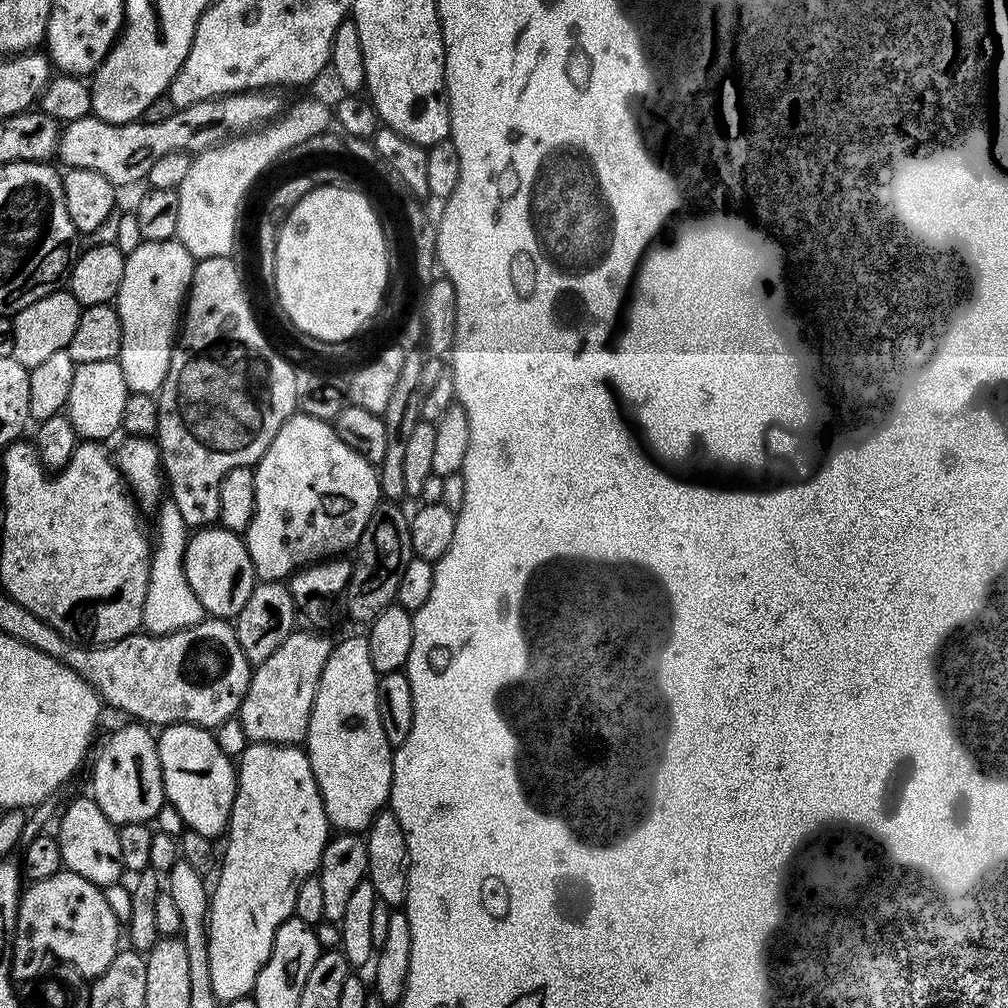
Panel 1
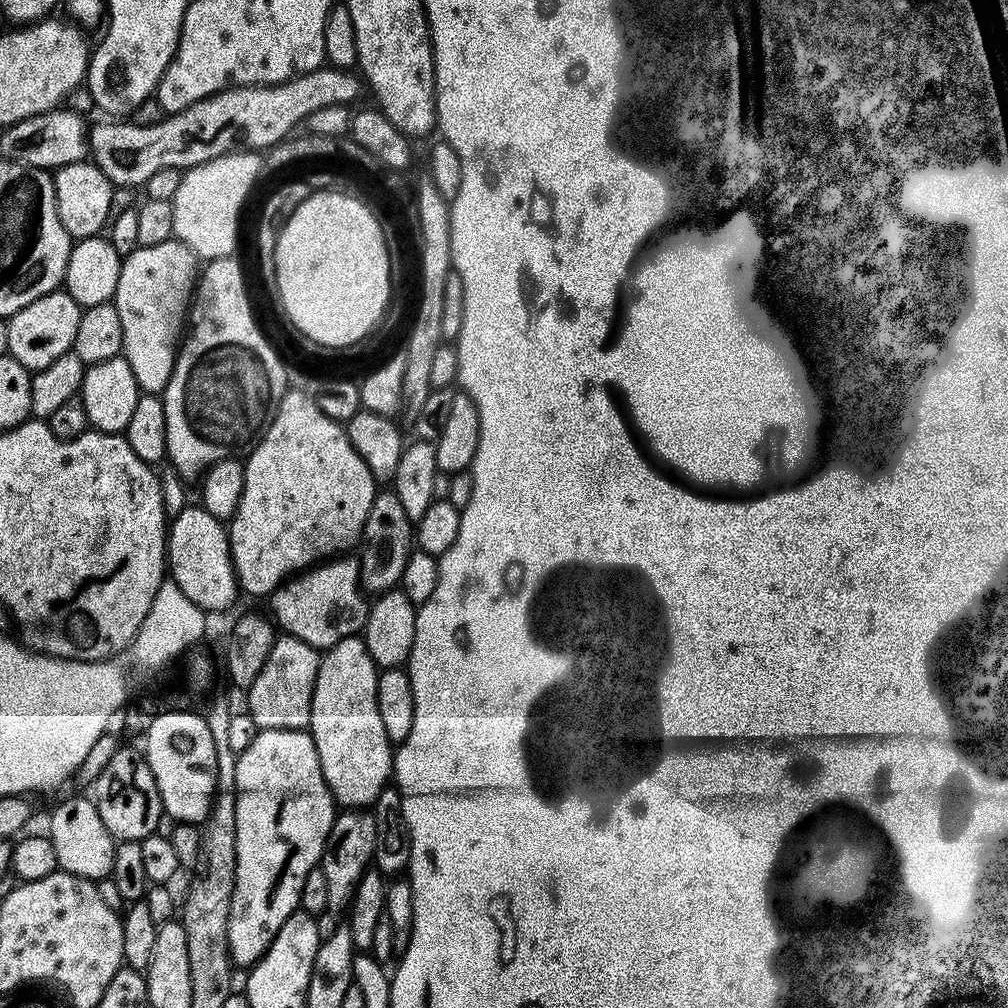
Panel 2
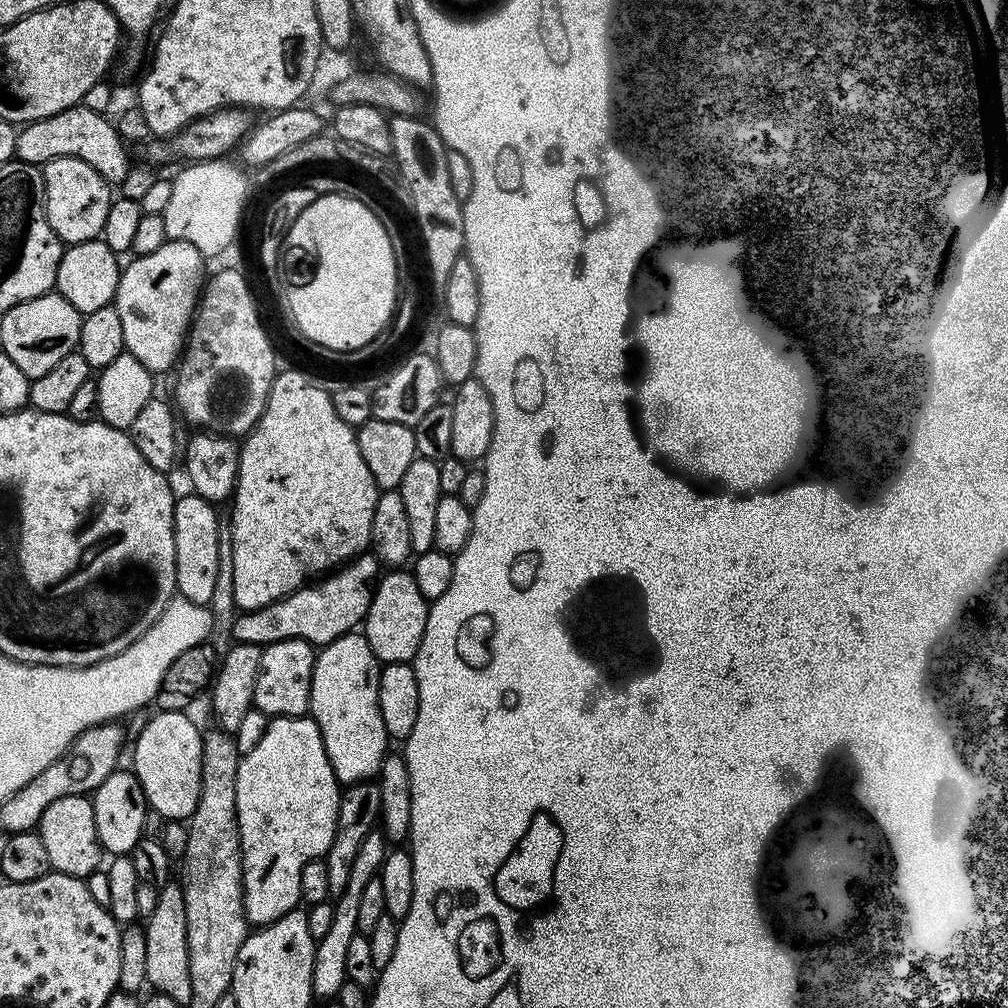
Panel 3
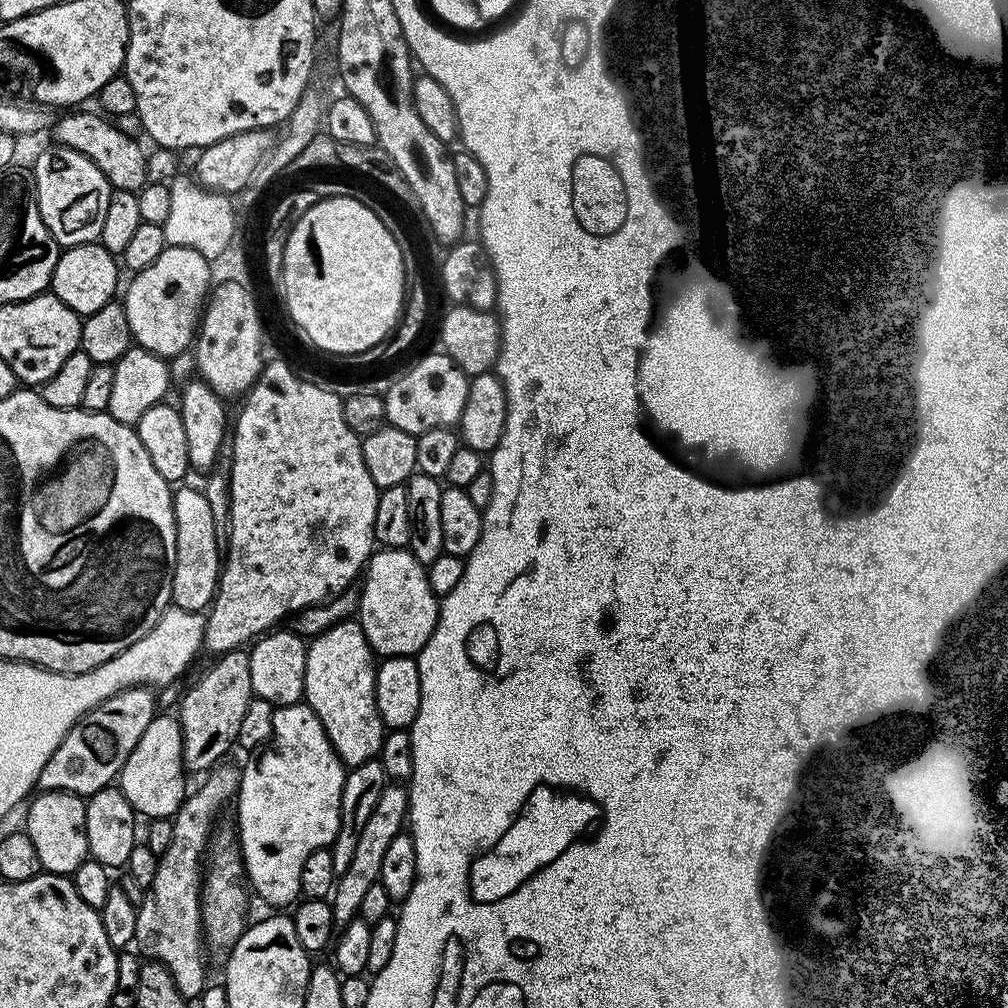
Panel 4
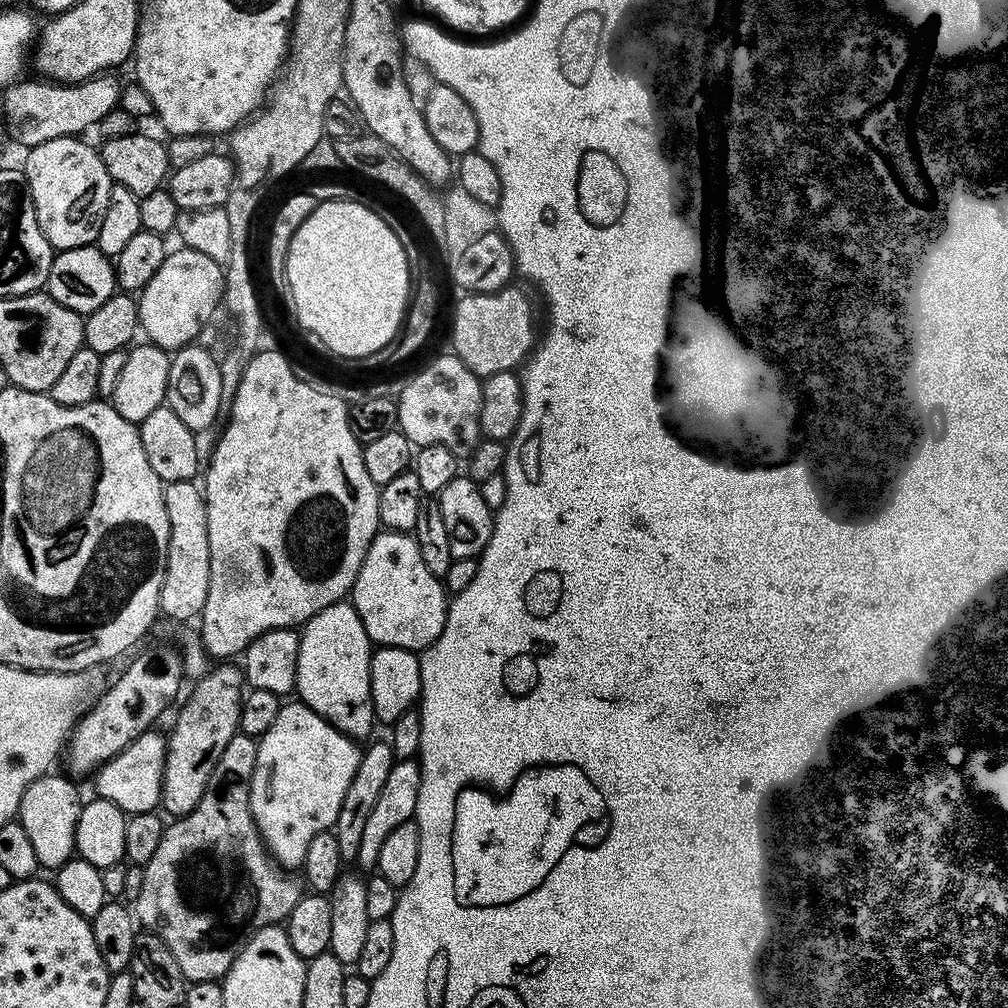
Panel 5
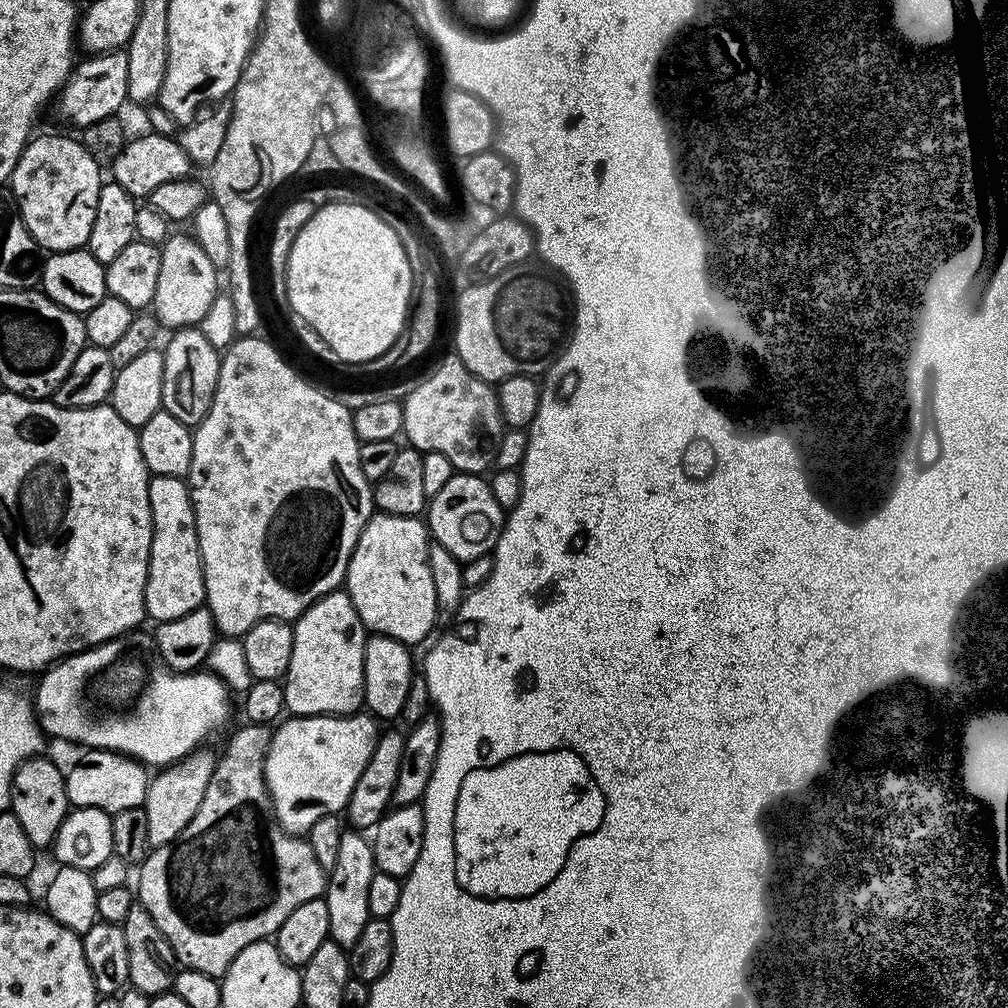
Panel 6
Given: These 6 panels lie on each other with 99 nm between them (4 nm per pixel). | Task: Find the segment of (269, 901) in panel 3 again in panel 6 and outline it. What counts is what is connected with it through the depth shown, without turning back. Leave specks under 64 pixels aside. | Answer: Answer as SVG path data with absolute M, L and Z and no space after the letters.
M368 714L292 716L273 731L264 777L272 809L286 831L306 834L318 818L345 811L351 791L375 748L378 737L375 723Z

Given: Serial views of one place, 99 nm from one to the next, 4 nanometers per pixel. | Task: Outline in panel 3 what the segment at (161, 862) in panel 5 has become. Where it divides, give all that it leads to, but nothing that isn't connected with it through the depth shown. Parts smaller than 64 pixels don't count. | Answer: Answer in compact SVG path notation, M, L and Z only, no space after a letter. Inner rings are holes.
M169 882L159 889L155 915L144 928L146 934L146 978L157 993L172 998L181 1006L191 1002L190 962L187 958L186 926L184 925L184 889ZM176 916L176 920L174 917ZM154 986L154 987L153 987Z

